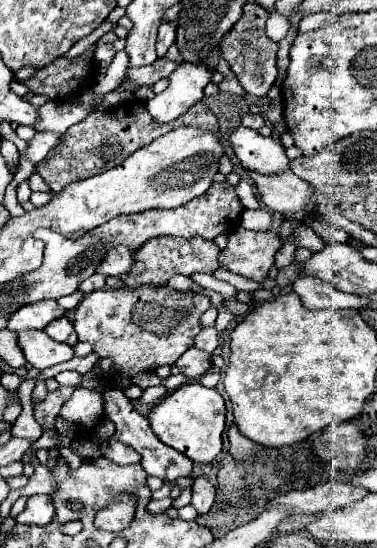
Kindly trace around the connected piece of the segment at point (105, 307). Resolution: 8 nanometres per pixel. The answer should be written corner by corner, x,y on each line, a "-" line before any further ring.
169,285
165,287
129,287
129,289
97,289
77,305
73,311
73,327
79,335
79,341
91,343
93,353
99,359
111,359
111,373
101,377
105,387
121,385
123,379
133,379
139,373
155,371
161,365
175,365
175,361
193,347
195,335
201,331
201,315
211,309
213,303
207,295
195,291
177,291

